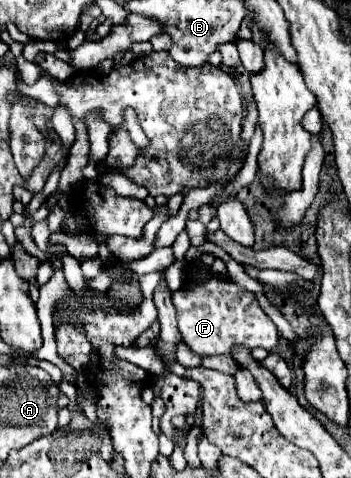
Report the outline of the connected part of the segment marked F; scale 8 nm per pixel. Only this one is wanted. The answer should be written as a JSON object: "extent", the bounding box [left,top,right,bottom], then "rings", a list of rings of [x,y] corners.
{"extent":[172,268,278,358],"rings":[[[188,268],[186,280],[180,290],[172,292],[172,302],[178,312],[178,328],[182,342],[200,358],[232,354],[234,348],[266,348],[272,350],[278,344],[278,328],[260,308],[254,292],[242,290],[232,280],[218,278],[216,274],[206,274],[210,278],[200,278],[200,272]]]}

